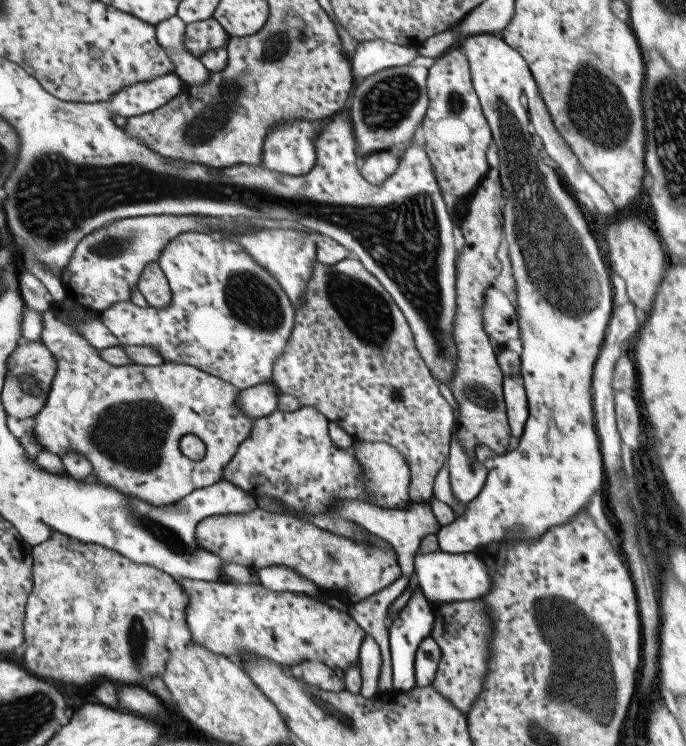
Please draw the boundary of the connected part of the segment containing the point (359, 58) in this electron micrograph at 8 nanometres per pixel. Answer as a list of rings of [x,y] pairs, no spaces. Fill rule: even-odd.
[[[384,40],[363,41],[351,57],[357,81],[376,72],[403,65],[425,66],[430,69],[436,59],[421,56],[416,47],[406,47]]]

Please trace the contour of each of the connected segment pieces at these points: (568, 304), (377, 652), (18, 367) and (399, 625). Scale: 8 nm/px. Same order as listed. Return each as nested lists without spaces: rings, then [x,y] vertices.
[[[480,34],[475,36],[470,36],[467,38],[464,38],[461,42],[461,48],[463,49],[465,56],[468,56],[469,62],[471,64],[472,68],[472,79],[473,79],[473,86],[476,88],[477,94],[480,96],[481,104],[484,108],[485,116],[488,118],[488,121],[490,122],[491,126],[493,127],[493,136],[494,136],[494,142],[498,148],[499,152],[499,170],[502,180],[502,185],[505,190],[504,195],[506,196],[506,205],[503,210],[503,244],[509,247],[509,254],[512,260],[512,267],[513,267],[513,276],[516,280],[517,285],[517,304],[516,309],[518,310],[518,316],[519,316],[519,322],[521,327],[521,338],[522,341],[522,355],[521,355],[521,366],[522,366],[522,374],[524,378],[525,388],[528,392],[528,401],[530,404],[530,415],[528,418],[528,423],[526,424],[525,434],[521,437],[521,440],[518,442],[517,446],[512,447],[512,450],[510,450],[505,456],[500,456],[497,458],[497,468],[492,469],[489,471],[488,474],[488,482],[484,486],[483,492],[477,496],[477,498],[469,504],[466,504],[467,508],[464,510],[464,513],[462,515],[456,516],[454,521],[450,523],[449,525],[445,525],[444,527],[440,527],[440,531],[436,534],[439,542],[439,550],[443,551],[444,553],[480,553],[480,550],[487,545],[490,545],[491,543],[508,543],[509,541],[516,542],[517,539],[529,539],[530,541],[534,541],[535,539],[540,539],[540,536],[543,536],[545,534],[548,534],[550,531],[550,528],[553,527],[559,527],[561,525],[570,523],[571,519],[575,519],[577,515],[581,514],[583,511],[586,511],[587,504],[591,502],[591,496],[596,493],[601,493],[601,488],[603,488],[603,484],[605,484],[605,465],[604,465],[604,458],[603,458],[603,452],[601,448],[601,442],[599,442],[599,436],[597,436],[597,427],[596,427],[596,408],[593,404],[593,377],[595,372],[595,360],[597,360],[597,356],[599,356],[601,352],[601,346],[603,346],[603,340],[605,340],[605,332],[607,332],[607,326],[609,326],[609,323],[611,322],[614,313],[613,308],[613,288],[611,288],[611,278],[609,278],[609,270],[607,270],[607,264],[605,264],[605,260],[603,260],[603,256],[601,256],[601,250],[599,250],[599,244],[597,244],[597,238],[593,236],[593,232],[591,232],[591,228],[589,228],[589,223],[587,222],[587,218],[585,218],[585,215],[583,214],[583,210],[581,210],[581,207],[579,206],[580,199],[586,200],[578,197],[577,195],[571,196],[569,192],[567,192],[567,187],[564,185],[564,182],[562,181],[562,178],[558,174],[557,169],[551,168],[549,164],[545,163],[545,160],[541,158],[541,152],[539,152],[539,148],[533,144],[533,136],[534,132],[531,132],[531,118],[529,118],[529,112],[527,112],[527,108],[523,106],[523,102],[521,102],[521,98],[523,98],[523,94],[525,94],[525,86],[527,84],[535,84],[535,86],[538,86],[536,83],[535,77],[533,76],[532,69],[529,66],[528,61],[525,60],[525,57],[516,49],[513,48],[512,45],[510,45],[506,40],[503,40],[501,38],[501,35],[494,35],[494,34]]]
[[[367,635],[364,638],[360,650],[359,664],[362,668],[364,683],[360,694],[365,698],[372,699],[381,694],[379,690],[379,677],[381,676],[381,665],[383,664],[382,652],[374,636]]]
[[[43,340],[23,341],[9,359],[3,394],[8,414],[21,420],[39,415],[44,410],[52,391],[58,368],[59,362],[55,354]]]
[[[423,589],[414,592],[407,606],[402,609],[390,626],[390,651],[394,670],[395,690],[411,690],[417,687],[416,662],[421,643],[431,636],[434,629],[434,610],[425,598]]]

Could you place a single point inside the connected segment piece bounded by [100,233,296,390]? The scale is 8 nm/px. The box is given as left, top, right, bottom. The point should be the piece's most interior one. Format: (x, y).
(230, 317)

